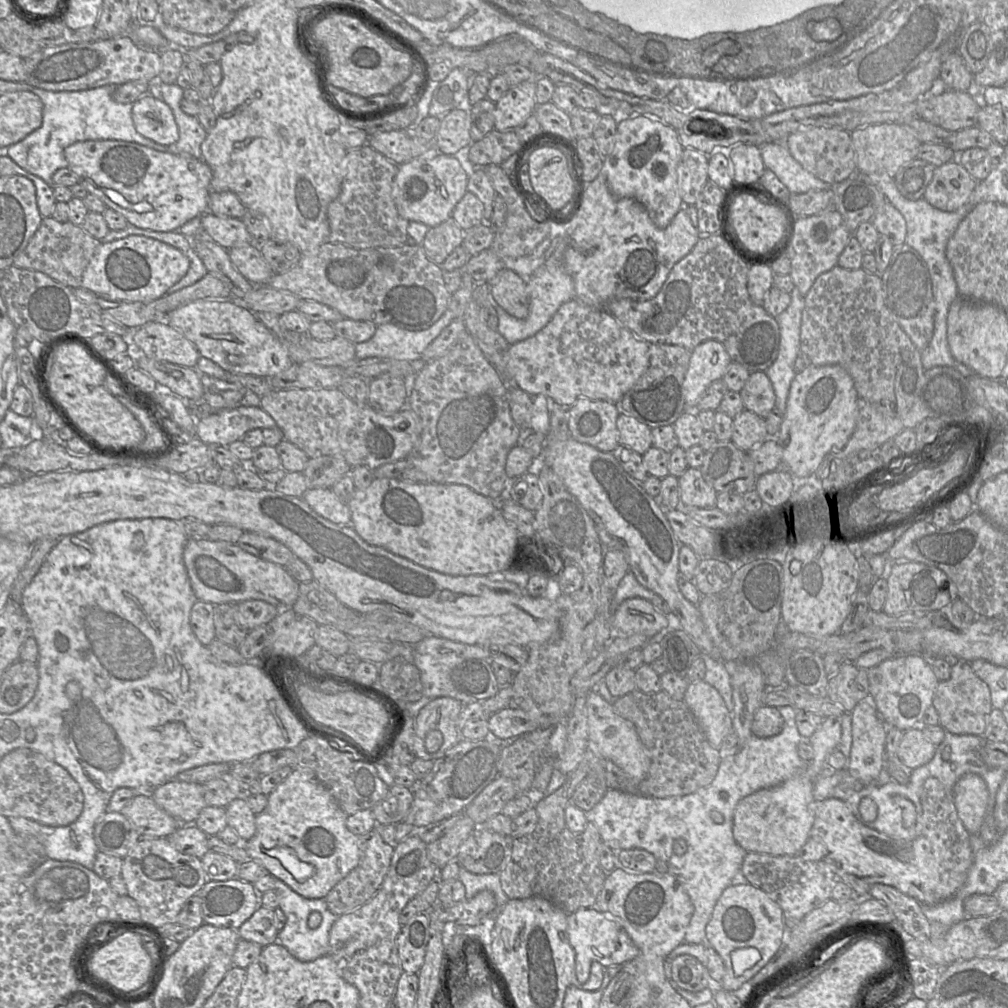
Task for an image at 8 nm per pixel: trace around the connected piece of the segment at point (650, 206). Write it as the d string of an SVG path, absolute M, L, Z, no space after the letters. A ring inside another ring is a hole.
M644 115L618 118L613 148L611 153L604 158L602 174L605 175L608 187L615 197L636 200L646 209L654 225L664 229L684 207L678 187L678 165L683 150L677 132L660 120Z

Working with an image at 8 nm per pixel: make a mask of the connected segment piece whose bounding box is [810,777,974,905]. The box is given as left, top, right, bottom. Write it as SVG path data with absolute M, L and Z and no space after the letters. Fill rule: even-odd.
M929 777L922 785L920 801L923 810L923 830L911 841L897 840L867 827L855 817L845 801L837 797L814 803L814 823L810 837L819 838L824 842L827 855L823 860L838 880L853 889L856 897L870 897L870 888L876 883L882 883L915 898L921 905L934 905L952 897L965 883L974 854L970 834L958 817L951 789L946 788L938 779Z

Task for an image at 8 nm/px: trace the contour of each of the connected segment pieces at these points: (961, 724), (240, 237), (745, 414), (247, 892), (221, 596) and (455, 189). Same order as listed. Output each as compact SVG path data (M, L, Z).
M951 661L950 678L938 682L932 706L936 709L939 715L939 725L941 725L945 731L953 734L975 736L982 736L984 734L988 716L993 709L988 685L973 672L970 663L966 661Z
M206 212L202 215L201 226L209 238L226 250L253 244L253 237L241 219L220 217Z
M744 409L733 418L731 441L739 449L749 452L763 443L768 436L765 419Z
M238 878L207 881L198 891L204 923L216 927L238 928L262 904L262 894L253 883Z
M207 537L189 538L183 561L197 600L213 605L264 600L283 610L291 608L298 597L299 582L284 566L255 556L237 543L212 541Z
M426 152L398 165L393 181L393 200L401 217L434 227L452 215L456 204L467 191L468 176L454 155Z

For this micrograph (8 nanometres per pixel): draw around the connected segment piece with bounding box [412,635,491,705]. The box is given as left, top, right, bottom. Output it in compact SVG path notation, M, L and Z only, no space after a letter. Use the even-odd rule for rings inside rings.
M427 635L421 642L415 645L415 657L412 663L420 670L423 685L422 698L432 700L438 697L451 697L461 701L464 705L475 702L476 700L473 697L460 692L454 686L451 673L455 667L467 660L491 661L491 654L487 648Z

